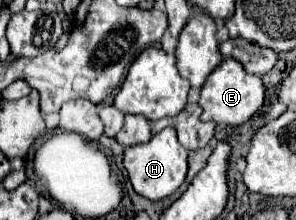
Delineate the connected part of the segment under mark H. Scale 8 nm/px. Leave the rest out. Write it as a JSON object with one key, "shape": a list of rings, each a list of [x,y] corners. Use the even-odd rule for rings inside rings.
{"shape":[[[169,127],[169,129],[163,129],[161,133],[153,135],[149,143],[127,147],[123,151],[123,165],[127,169],[127,175],[129,175],[129,181],[135,189],[135,193],[139,193],[151,201],[157,201],[157,199],[163,199],[163,197],[175,193],[179,189],[179,185],[185,181],[187,151],[179,145],[175,127]]]}

